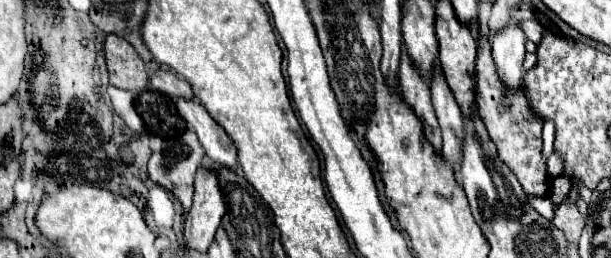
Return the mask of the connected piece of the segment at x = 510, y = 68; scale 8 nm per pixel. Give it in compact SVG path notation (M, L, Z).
M508 24L492 40L492 58L498 68L498 76L504 84L504 90L514 92L522 84L524 76L524 54L526 54L526 36L518 24Z

